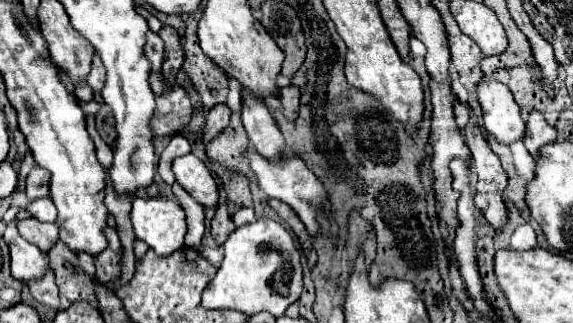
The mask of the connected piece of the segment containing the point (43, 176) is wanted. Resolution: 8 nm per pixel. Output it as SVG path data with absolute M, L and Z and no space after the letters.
M35 165L27 177L27 197L39 199L39 197L49 197L49 171Z

